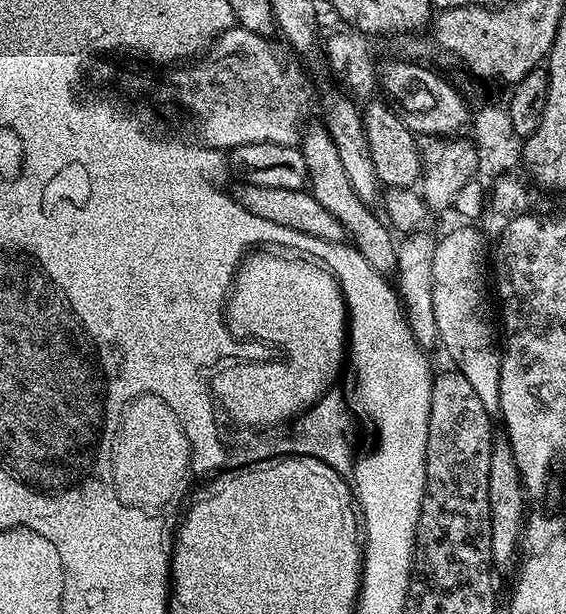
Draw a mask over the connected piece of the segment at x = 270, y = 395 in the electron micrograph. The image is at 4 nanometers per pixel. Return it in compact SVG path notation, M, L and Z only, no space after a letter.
M257 250L245 257L247 268L249 268L249 284L247 288L233 289L233 308L225 311L225 322L233 327L233 332L237 332L237 336L253 336L264 340L265 347L268 352L268 362L264 364L255 364L248 368L241 376L230 376L226 374L223 378L217 380L214 392L217 395L216 403L234 420L237 424L242 424L245 428L273 428L276 424L285 424L296 421L297 416L307 410L312 404L317 404L326 396L329 387L337 378L337 371L342 371L343 363L341 360L341 304L345 301L341 288L337 285L337 280L333 277L324 266L314 262L309 258L297 258L301 260L292 260L289 256L275 256L271 250Z

